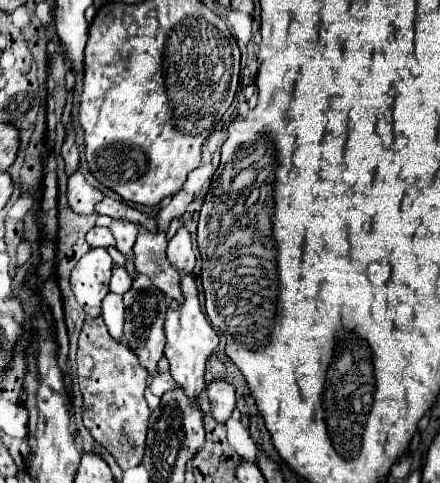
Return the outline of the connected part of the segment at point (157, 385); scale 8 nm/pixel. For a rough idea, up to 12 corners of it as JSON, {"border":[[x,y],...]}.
{"border":[[167,360],[159,362],[149,390],[161,398],[165,392],[177,388],[171,380]]}

